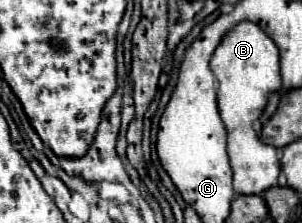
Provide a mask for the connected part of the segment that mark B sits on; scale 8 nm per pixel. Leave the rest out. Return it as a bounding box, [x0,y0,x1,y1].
[210,22,280,194]

